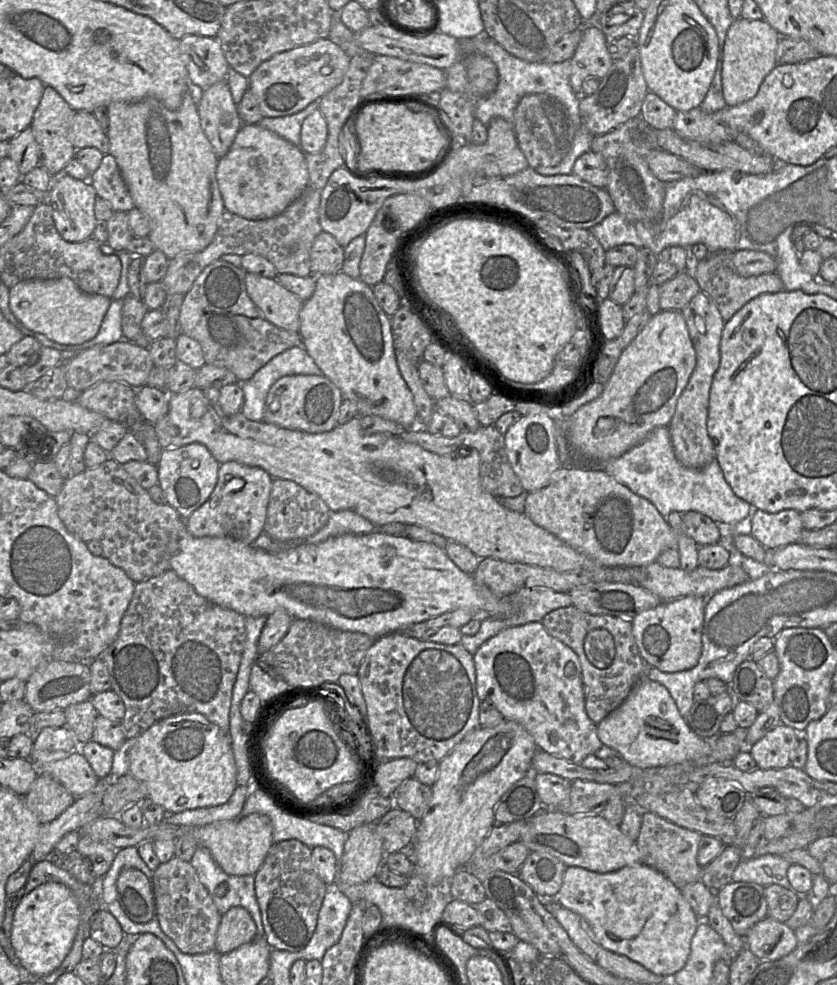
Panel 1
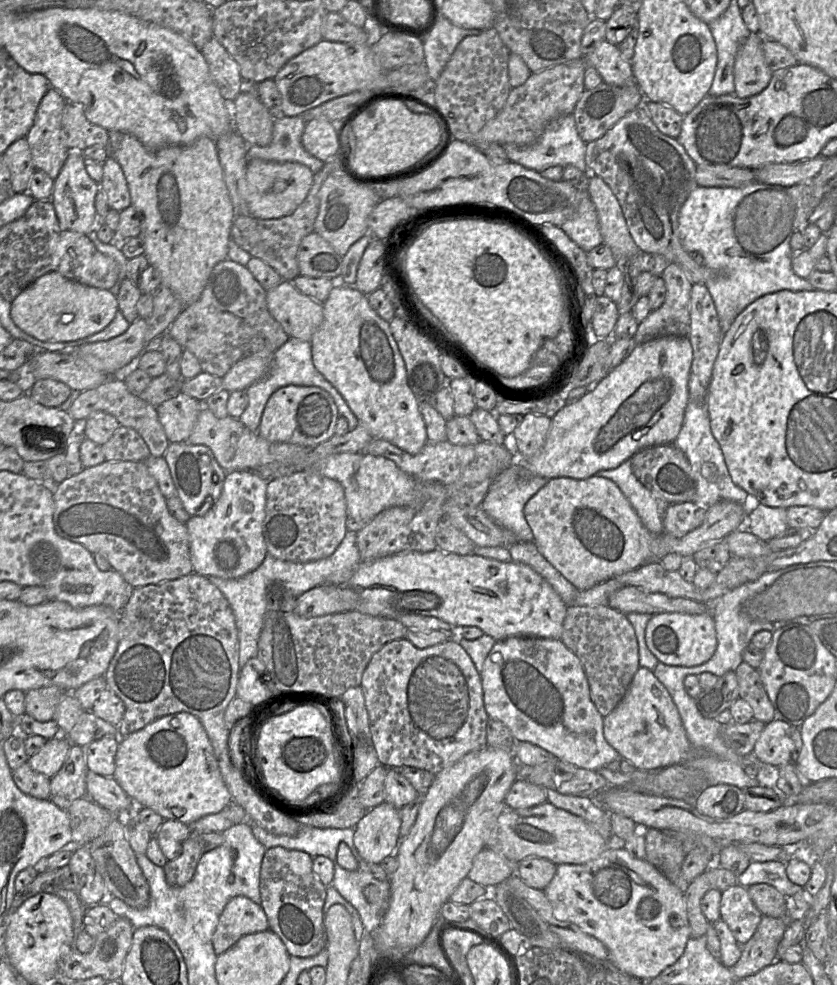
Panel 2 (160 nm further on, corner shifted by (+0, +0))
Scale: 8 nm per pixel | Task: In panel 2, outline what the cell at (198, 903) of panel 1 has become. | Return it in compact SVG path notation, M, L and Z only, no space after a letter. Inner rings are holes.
M190 832L189 837L182 845L181 854L177 858L167 861L164 865L166 882L170 886L184 886L193 878L203 854L199 843L199 834L201 833Z

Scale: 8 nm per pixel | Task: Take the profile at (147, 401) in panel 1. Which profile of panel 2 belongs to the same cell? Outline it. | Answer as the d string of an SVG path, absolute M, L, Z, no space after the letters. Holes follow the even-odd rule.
M182 392L156 407L159 420L171 443L186 442L204 404Z

